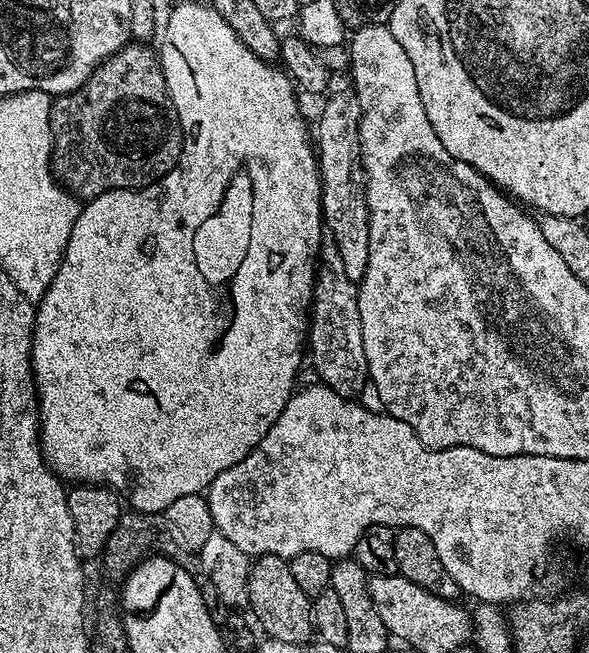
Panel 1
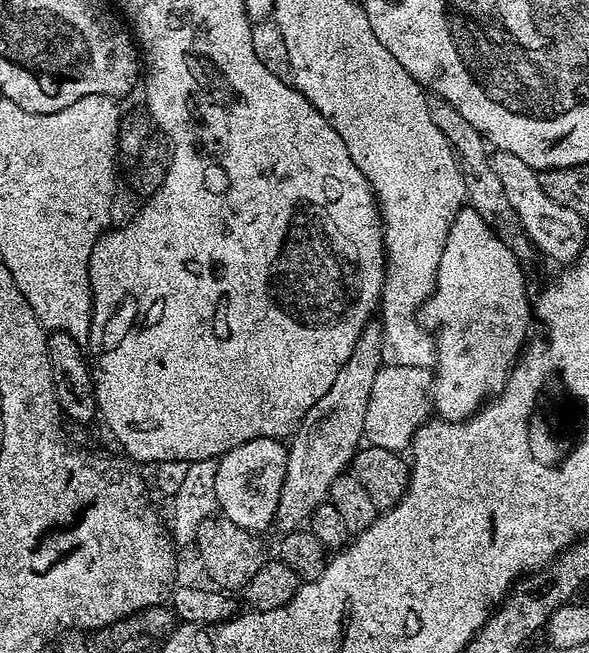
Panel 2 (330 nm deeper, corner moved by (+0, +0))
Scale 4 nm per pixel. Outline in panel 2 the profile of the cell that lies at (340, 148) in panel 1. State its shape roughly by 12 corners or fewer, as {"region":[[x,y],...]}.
{"region":[[364,327],[290,437],[274,523],[294,532],[364,440],[382,366]]}

